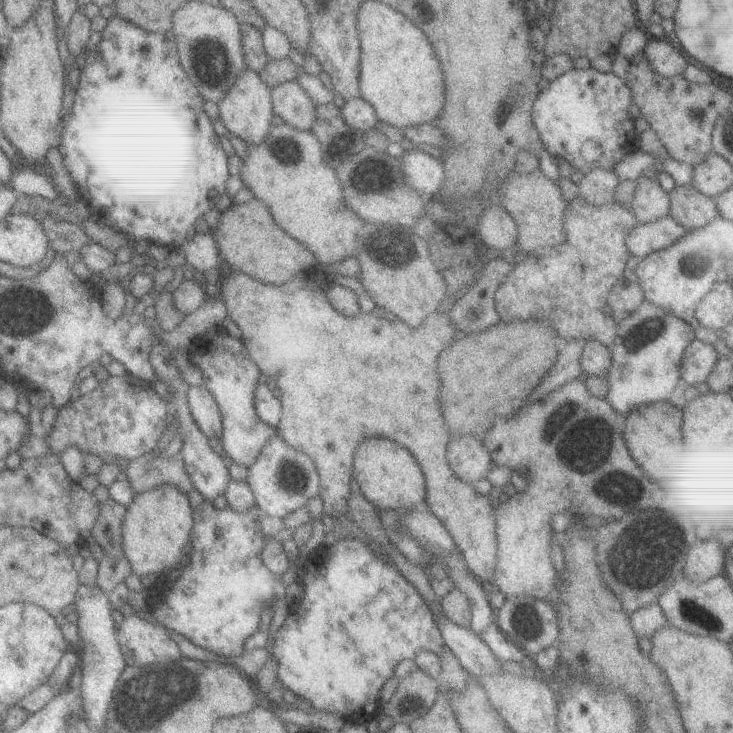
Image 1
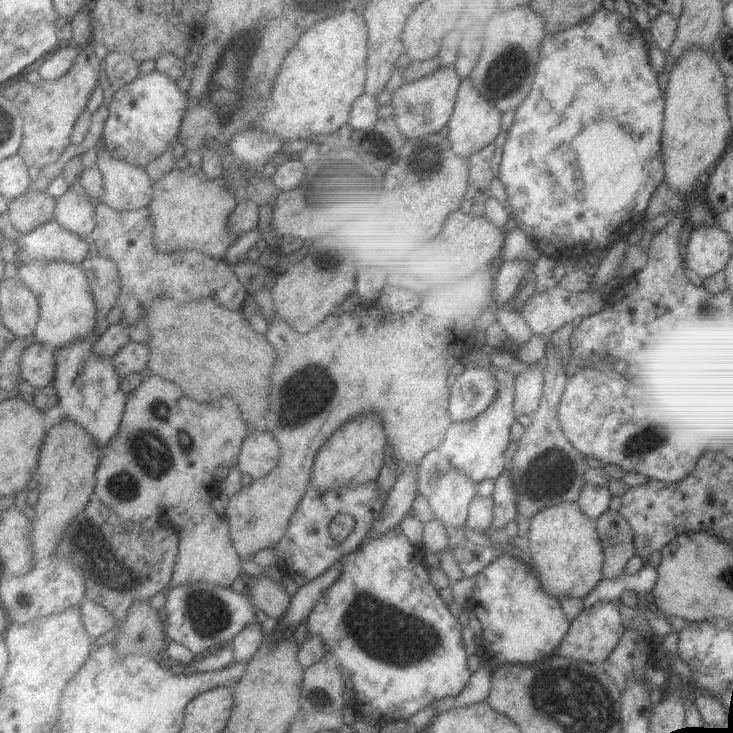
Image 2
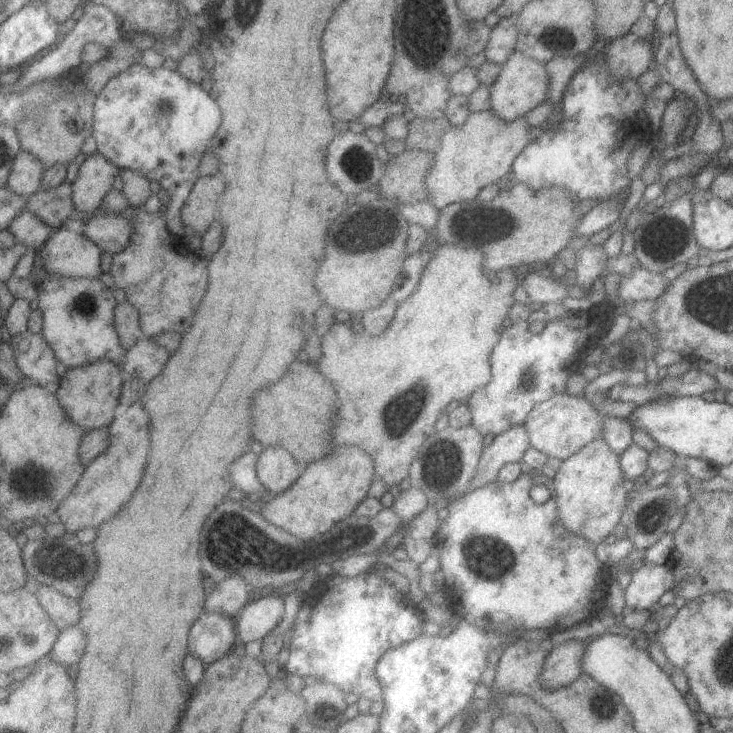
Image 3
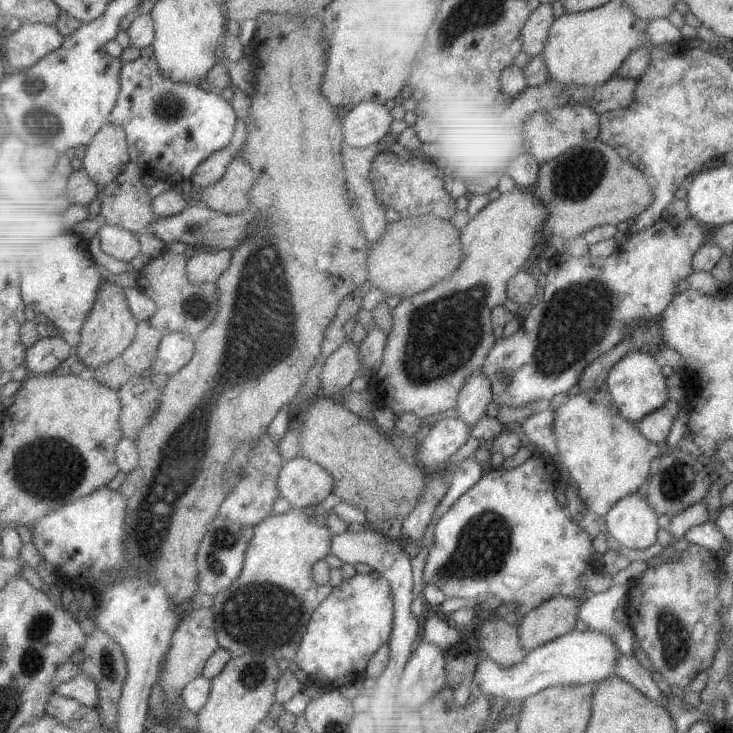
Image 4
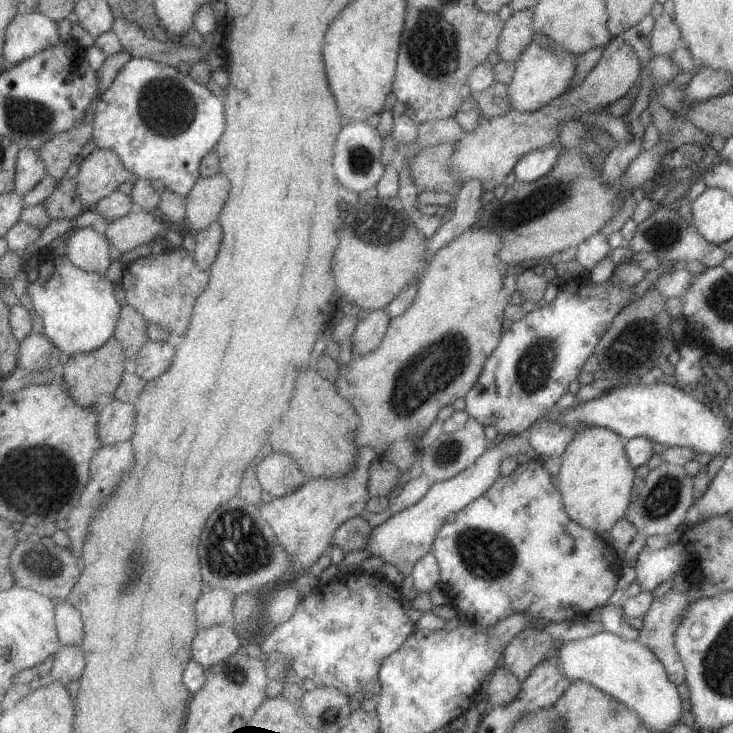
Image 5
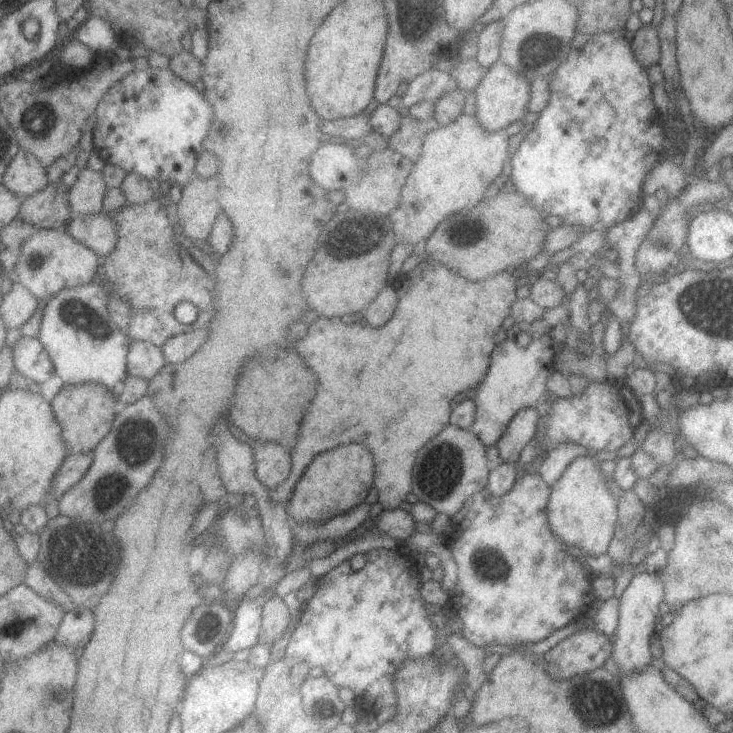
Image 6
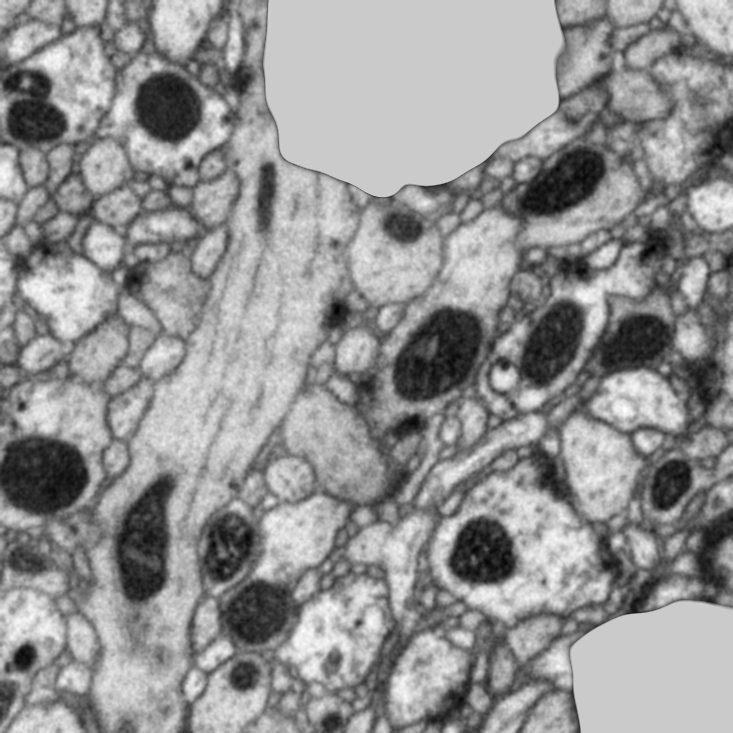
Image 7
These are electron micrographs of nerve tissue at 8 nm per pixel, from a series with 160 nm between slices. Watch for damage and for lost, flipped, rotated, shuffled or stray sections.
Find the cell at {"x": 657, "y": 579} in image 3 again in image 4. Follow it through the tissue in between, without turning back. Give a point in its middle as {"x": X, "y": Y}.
{"x": 633, "y": 523}

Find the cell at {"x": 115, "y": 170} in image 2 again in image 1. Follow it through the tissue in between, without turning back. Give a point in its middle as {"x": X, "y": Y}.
{"x": 597, "y": 187}

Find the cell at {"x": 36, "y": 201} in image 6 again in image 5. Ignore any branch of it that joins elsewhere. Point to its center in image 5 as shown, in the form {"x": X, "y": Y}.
{"x": 65, "y": 203}

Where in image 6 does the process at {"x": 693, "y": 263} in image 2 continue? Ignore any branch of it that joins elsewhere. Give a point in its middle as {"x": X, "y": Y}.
{"x": 714, "y": 236}

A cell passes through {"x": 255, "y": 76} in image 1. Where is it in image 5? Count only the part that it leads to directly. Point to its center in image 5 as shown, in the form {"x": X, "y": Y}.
{"x": 541, "y": 74}

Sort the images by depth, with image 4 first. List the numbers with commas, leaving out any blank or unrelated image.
4, 7, 5, 3, 6, 1, 2

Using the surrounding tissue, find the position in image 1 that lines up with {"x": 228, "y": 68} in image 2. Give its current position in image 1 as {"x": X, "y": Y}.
{"x": 504, "y": 68}

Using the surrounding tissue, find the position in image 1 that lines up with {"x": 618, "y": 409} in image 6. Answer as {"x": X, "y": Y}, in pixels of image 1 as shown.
{"x": 114, "y": 409}

